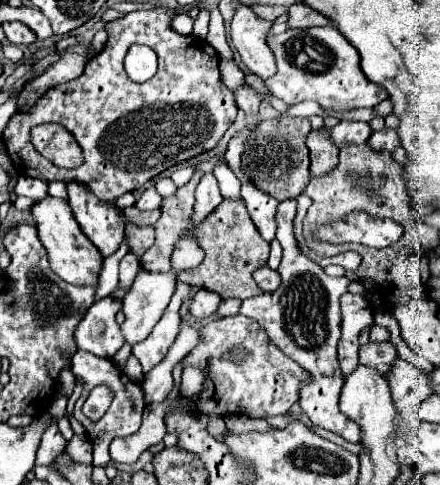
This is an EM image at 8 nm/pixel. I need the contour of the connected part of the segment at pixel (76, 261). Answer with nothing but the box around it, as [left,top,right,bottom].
[31,195,103,287]

